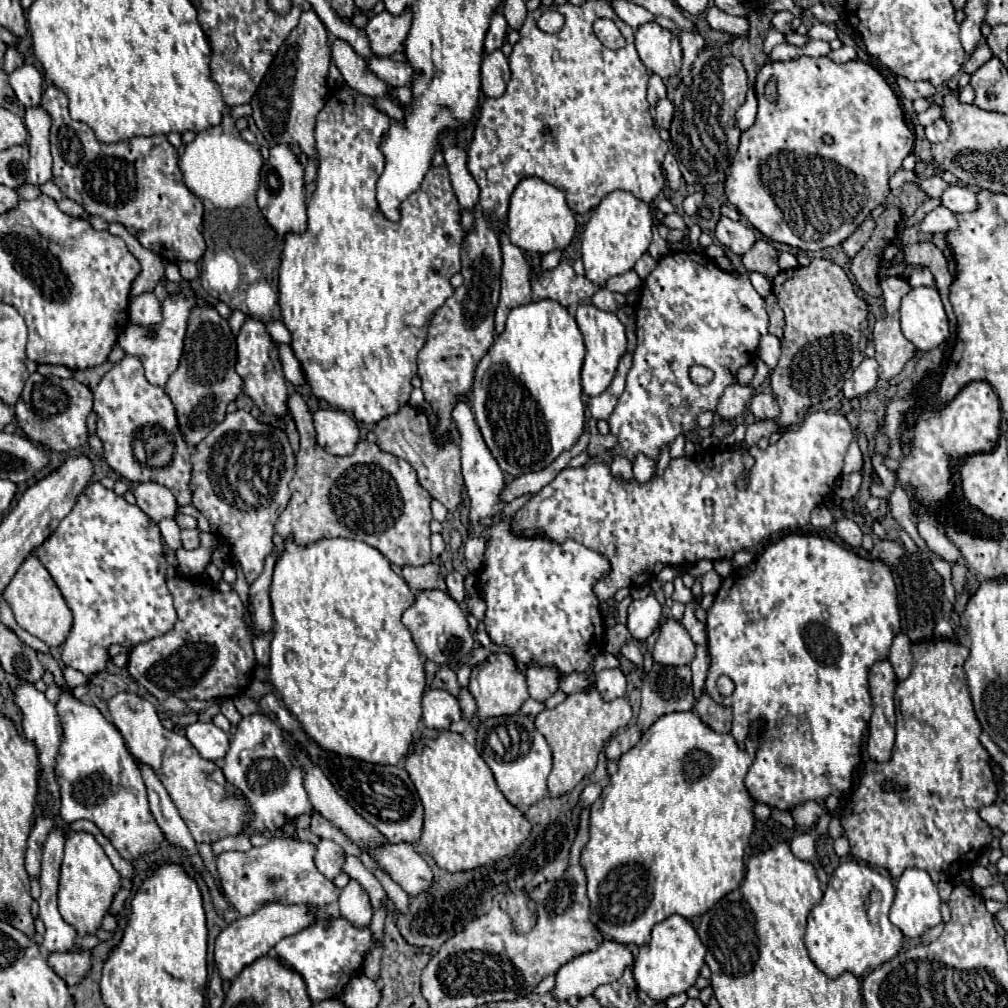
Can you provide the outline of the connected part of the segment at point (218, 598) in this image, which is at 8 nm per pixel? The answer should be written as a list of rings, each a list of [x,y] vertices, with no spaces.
[[[180,575],[168,579],[168,589],[174,597],[178,621],[172,631],[148,643],[140,643],[130,651],[128,673],[158,701],[172,695],[188,701],[238,697],[244,693],[254,669],[254,649],[238,593],[234,589],[222,593],[202,579],[198,585]]]

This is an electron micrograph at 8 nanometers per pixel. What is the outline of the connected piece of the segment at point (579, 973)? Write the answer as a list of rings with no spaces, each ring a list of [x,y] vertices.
[[[606,939],[598,945],[598,949],[582,953],[580,957],[568,961],[566,965],[562,965],[556,973],[556,985],[552,989],[552,995],[556,1001],[578,1001],[582,997],[588,997],[594,993],[594,989],[598,985],[604,983],[612,983],[616,979],[620,979],[620,973],[624,971],[624,967],[632,965],[634,957],[630,953],[630,949],[626,945],[620,945],[612,939]]]

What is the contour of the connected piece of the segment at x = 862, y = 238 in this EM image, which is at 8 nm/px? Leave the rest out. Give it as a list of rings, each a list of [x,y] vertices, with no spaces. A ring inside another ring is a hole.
[[[868,217],[844,243],[842,243],[842,249],[844,249],[844,253],[846,255],[856,255],[862,247],[864,247],[864,243],[870,239],[870,235],[872,235],[872,231],[874,231],[874,227],[876,227],[876,223],[874,223],[874,219],[872,217]]]

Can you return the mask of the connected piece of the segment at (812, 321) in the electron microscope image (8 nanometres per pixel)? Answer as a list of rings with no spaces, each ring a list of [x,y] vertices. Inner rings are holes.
[[[814,259],[808,267],[798,267],[790,271],[780,271],[774,279],[772,291],[778,295],[778,303],[784,309],[786,315],[786,327],[784,327],[784,345],[782,345],[782,357],[778,361],[778,367],[770,375],[772,391],[780,403],[780,417],[778,421],[756,421],[748,425],[746,429],[746,447],[756,445],[760,437],[770,437],[778,425],[794,427],[804,421],[810,407],[836,397],[840,393],[840,385],[848,377],[852,377],[852,369],[864,361],[864,349],[868,343],[868,307],[862,297],[858,297],[852,289],[850,279],[846,277],[844,269],[838,267],[832,259]]]

